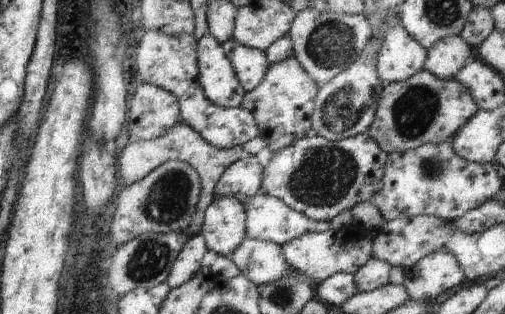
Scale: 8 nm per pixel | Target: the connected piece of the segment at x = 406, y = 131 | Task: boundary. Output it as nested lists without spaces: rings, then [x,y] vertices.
[[[423,69],[405,81],[385,84],[367,133],[386,154],[409,151],[423,144],[445,143],[477,113],[479,107],[475,103],[469,89],[459,81],[439,79]]]

